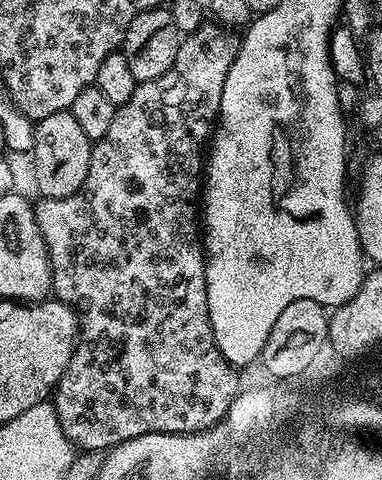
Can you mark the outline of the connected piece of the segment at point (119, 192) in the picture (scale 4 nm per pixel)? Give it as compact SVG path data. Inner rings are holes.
M216 23L202 24L200 29L194 33L188 34L178 44L177 54L175 55L175 63L163 75L159 75L159 79L151 79L150 81L143 81L138 83L135 91L128 99L119 106L116 106L113 122L111 127L107 130L107 135L103 135L103 139L95 142L93 150L91 151L91 167L87 171L87 179L83 183L83 187L79 191L75 191L75 195L67 195L63 199L55 199L54 197L46 197L38 200L35 205L35 212L37 214L37 226L45 240L45 246L49 252L49 262L53 268L53 288L51 290L52 296L56 300L64 301L66 305L72 305L78 318L79 318L79 336L77 339L77 346L73 349L73 354L69 360L69 370L66 371L61 377L61 382L58 383L57 388L51 394L51 404L59 423L63 427L65 437L73 444L78 450L102 450L108 451L114 445L119 445L125 440L135 439L136 436L147 435L148 433L198 433L201 429L209 429L225 419L231 403L237 397L239 392L239 385L237 385L238 370L227 363L227 359L223 359L223 355L219 351L219 347L213 338L213 328L211 327L211 319L209 318L209 308L207 307L207 283L205 282L205 254L203 252L203 237L199 232L199 194L203 189L203 153L201 157L201 148L206 148L207 142L211 137L211 123L216 122L221 112L221 96L223 95L223 83L227 79L227 71L231 71L231 63L235 63L235 55L237 54L237 47L239 44L239 37L232 28L222 27Z

